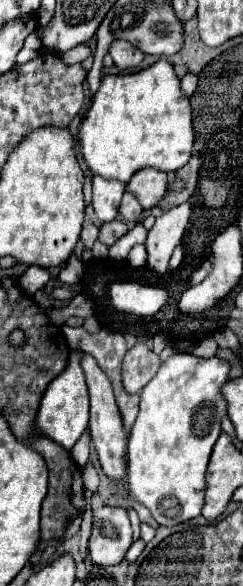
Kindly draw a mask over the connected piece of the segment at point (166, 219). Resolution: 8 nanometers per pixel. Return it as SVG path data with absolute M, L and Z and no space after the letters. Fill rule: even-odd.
M191 200L173 206L171 210L167 210L165 214L161 214L155 222L155 226L149 230L147 236L147 252L149 252L149 268L157 274L165 274L167 272L167 264L169 258L175 250L175 246L181 242L185 228L189 224L191 218Z

